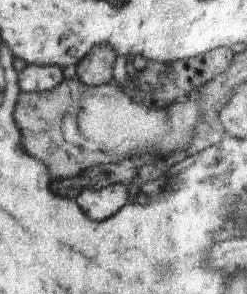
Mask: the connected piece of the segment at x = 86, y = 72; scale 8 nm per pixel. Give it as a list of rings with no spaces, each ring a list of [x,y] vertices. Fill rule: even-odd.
[[[95,45],[75,66],[77,78],[88,86],[109,83],[113,79],[116,54],[110,45]]]

